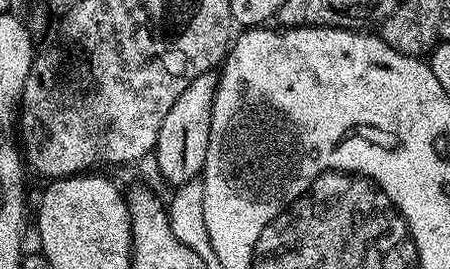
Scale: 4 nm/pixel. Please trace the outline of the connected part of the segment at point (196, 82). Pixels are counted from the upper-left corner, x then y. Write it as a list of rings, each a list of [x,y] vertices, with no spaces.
[[[210,71],[191,79],[191,83],[187,83],[179,99],[171,103],[171,111],[167,111],[163,127],[159,127],[155,158],[157,157],[157,169],[169,187],[185,185],[188,181],[196,180],[201,170],[205,168],[217,78],[218,74]]]

